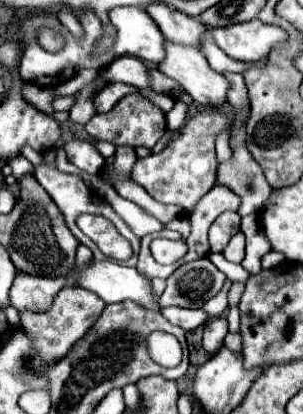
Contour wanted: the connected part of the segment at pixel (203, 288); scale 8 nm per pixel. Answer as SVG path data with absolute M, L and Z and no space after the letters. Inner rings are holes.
M206 257L184 263L166 279L160 305L198 309L222 289L224 281L226 275L218 271Z

